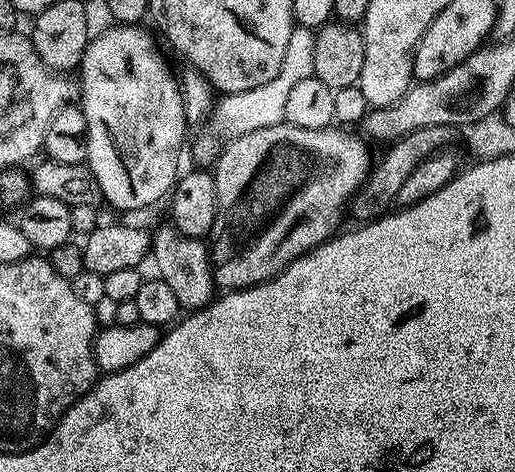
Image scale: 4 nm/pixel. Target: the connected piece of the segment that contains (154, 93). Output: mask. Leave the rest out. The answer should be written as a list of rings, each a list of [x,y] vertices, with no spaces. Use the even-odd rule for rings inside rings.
[[[119,24],[109,27],[110,28],[104,29],[99,36],[97,33],[97,35],[91,39],[90,44],[82,55],[82,63],[80,65],[80,73],[82,72],[82,84],[80,80],[80,107],[86,119],[86,164],[92,170],[92,174],[100,186],[103,201],[105,201],[107,205],[110,203],[112,207],[118,208],[117,211],[119,213],[123,213],[128,210],[140,210],[149,204],[158,204],[159,202],[165,201],[167,197],[171,195],[172,189],[180,175],[178,155],[181,154],[182,143],[186,140],[188,121],[186,111],[182,105],[182,90],[179,77],[176,75],[176,72],[174,76],[173,70],[166,65],[166,60],[162,57],[161,50],[158,49],[159,41],[157,39],[154,41],[153,38],[145,32],[145,27],[137,24]]]

